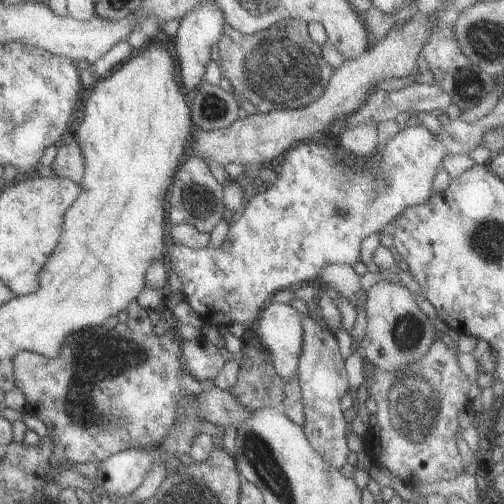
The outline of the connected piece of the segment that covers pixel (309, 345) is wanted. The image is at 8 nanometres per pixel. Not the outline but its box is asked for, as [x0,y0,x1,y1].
[297,314,350,469]

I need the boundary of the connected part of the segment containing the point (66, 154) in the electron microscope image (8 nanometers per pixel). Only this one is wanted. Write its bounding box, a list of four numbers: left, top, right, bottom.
[51,142,84,184]

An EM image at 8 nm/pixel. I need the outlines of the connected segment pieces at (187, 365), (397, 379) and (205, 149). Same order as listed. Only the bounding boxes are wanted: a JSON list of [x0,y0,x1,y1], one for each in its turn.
[[180,334,227,381],[362,329,472,486],[184,14,434,169]]

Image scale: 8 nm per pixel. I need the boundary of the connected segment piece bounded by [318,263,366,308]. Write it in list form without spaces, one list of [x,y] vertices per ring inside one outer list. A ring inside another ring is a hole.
[[[329,263],[318,272],[318,275],[338,293],[338,296],[345,297],[356,308],[358,305],[361,306],[358,304],[360,298],[366,300],[365,291],[360,285],[361,276],[349,265]]]

